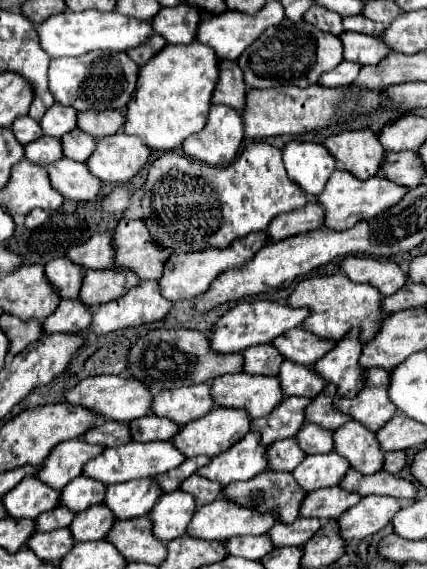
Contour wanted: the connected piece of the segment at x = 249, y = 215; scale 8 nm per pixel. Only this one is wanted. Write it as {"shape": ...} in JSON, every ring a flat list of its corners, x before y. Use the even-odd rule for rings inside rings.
{"shape":[[250,143,242,155,226,165,226,167,212,167,200,161,194,161,186,155,180,155,178,151,162,153,148,171,148,179,142,187,142,209,144,209,144,219,148,223,152,239,166,247,172,249,174,253,184,253,184,251,200,251,206,247,218,247,224,249,228,247,234,239,244,237,254,231,264,231,268,229,270,221,280,215,288,213,294,209,300,209,308,203,308,195,302,191,300,185,296,185,284,167,282,161,282,151,274,145,268,143]]}

